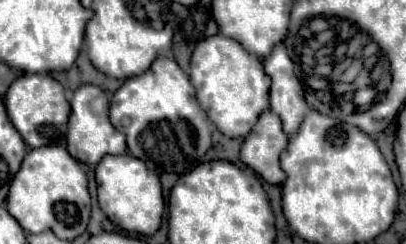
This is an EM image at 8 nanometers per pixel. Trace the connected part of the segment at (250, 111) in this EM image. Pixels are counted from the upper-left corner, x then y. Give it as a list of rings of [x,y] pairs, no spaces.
[[[221,33],[207,37],[195,47],[191,55],[191,83],[197,89],[199,105],[225,137],[247,137],[259,115],[269,109],[267,75],[261,59]]]

